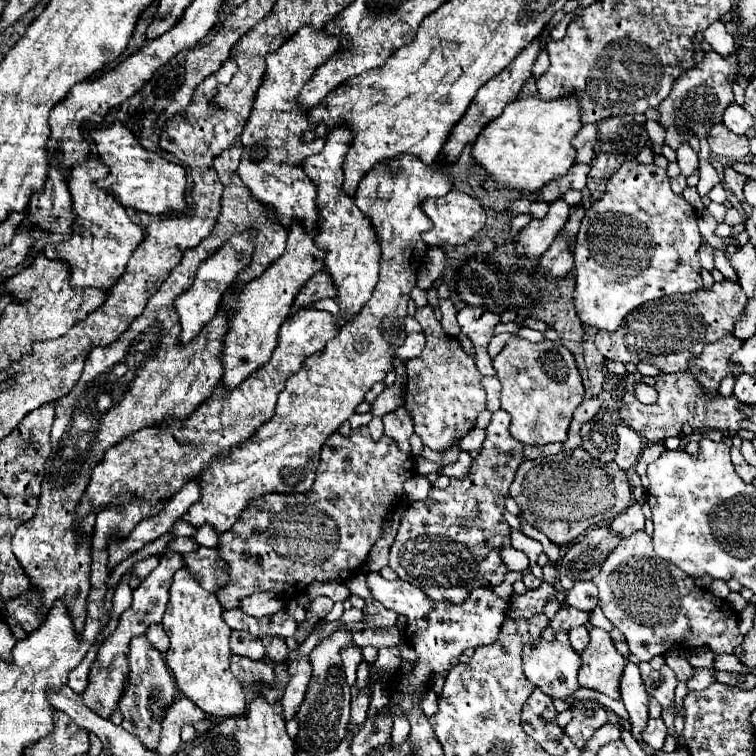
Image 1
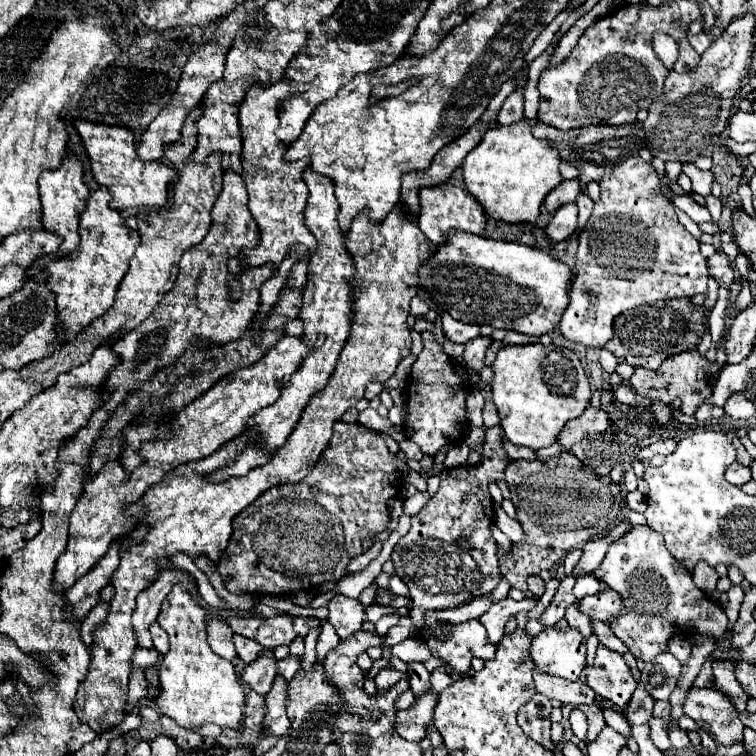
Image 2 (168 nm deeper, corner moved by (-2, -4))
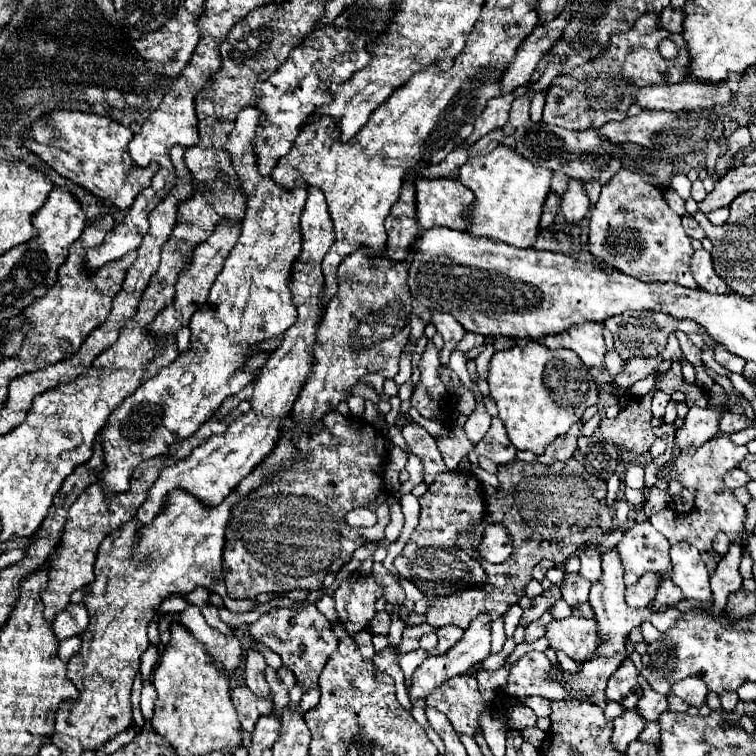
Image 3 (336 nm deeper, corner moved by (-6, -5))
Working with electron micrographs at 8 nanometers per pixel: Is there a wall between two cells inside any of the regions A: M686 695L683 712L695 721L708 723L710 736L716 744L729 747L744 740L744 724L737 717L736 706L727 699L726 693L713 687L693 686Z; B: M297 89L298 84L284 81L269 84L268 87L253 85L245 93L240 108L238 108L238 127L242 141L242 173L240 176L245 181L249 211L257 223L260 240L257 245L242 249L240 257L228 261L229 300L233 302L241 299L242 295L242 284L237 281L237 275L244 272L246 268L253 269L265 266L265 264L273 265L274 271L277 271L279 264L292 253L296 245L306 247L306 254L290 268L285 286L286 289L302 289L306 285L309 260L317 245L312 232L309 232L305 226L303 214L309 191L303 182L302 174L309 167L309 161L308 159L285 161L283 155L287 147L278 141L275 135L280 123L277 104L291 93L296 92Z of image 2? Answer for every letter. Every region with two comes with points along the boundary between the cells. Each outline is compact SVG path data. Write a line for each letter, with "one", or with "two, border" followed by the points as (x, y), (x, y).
A: one
B: one

